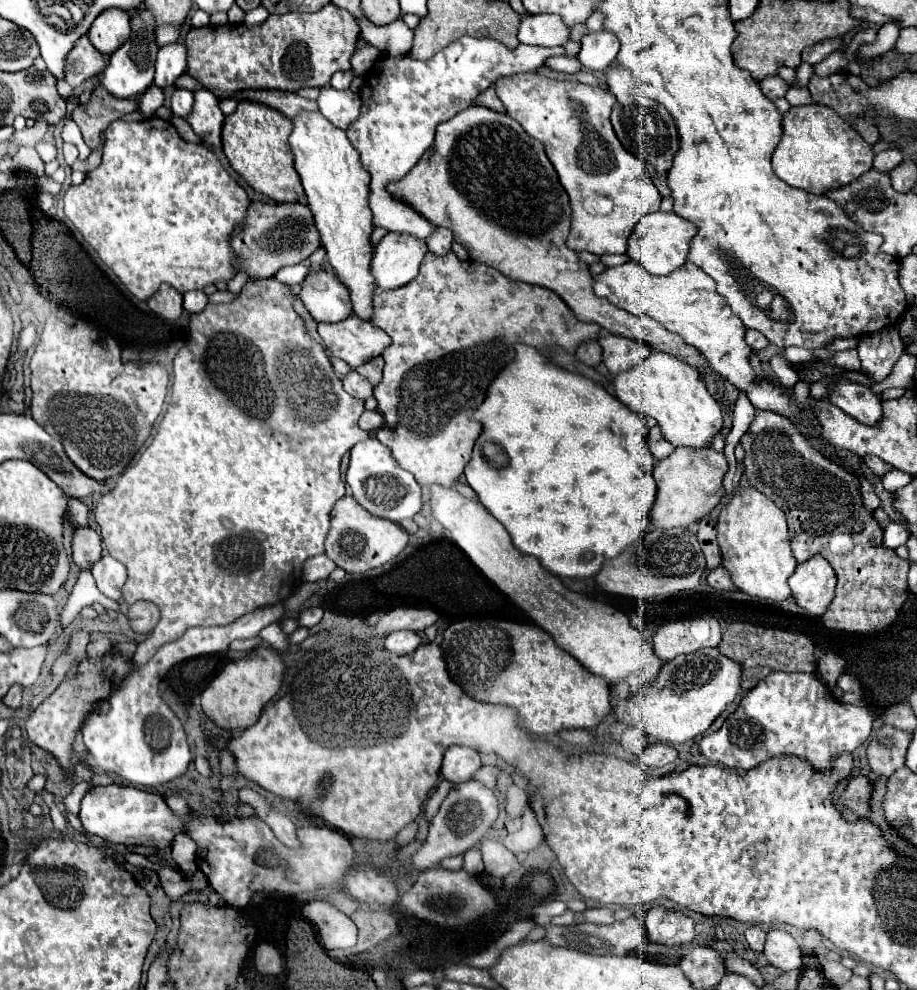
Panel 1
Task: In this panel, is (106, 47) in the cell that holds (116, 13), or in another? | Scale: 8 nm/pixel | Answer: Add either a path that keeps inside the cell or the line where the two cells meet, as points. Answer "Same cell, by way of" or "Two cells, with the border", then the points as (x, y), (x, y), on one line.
Same cell, by way of (114, 30)

